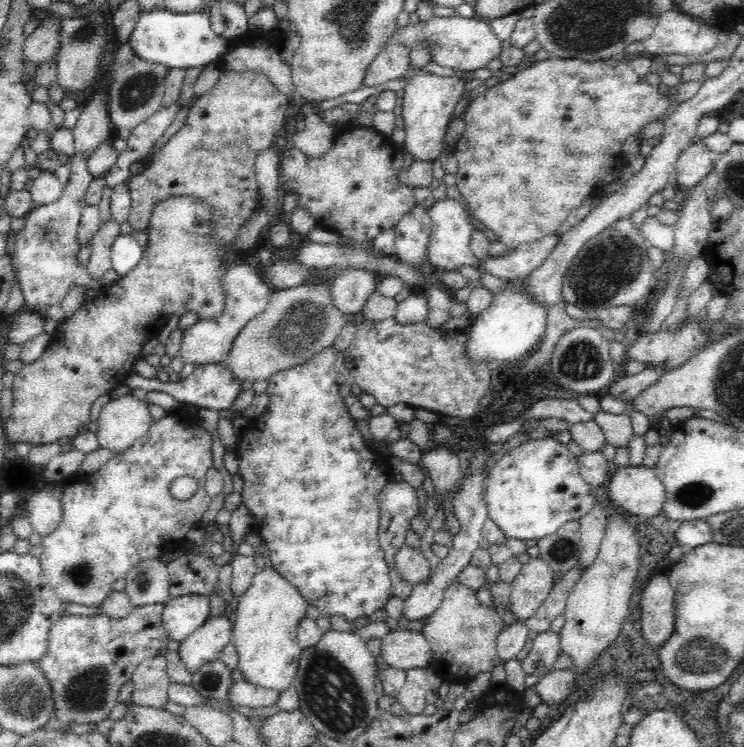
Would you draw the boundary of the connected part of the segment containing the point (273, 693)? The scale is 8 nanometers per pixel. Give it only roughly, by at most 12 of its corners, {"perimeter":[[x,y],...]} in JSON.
{"perimeter":[[241,681],[232,684],[225,701],[264,708],[280,698],[276,689]]}

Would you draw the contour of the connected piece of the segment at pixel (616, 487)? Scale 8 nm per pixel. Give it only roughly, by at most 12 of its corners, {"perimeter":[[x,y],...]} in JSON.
{"perimeter":[[654,469],[612,476],[614,506],[644,521],[662,514],[666,491]]}

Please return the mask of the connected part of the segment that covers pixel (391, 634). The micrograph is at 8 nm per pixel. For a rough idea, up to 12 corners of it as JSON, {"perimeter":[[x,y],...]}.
{"perimeter":[[405,625],[381,638],[379,662],[408,671],[431,666],[422,632]]}

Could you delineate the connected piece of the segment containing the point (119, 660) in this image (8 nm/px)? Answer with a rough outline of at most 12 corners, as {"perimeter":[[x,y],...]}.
{"perimeter":[[164,603],[63,615],[38,666],[54,717],[96,725],[168,644]]}

